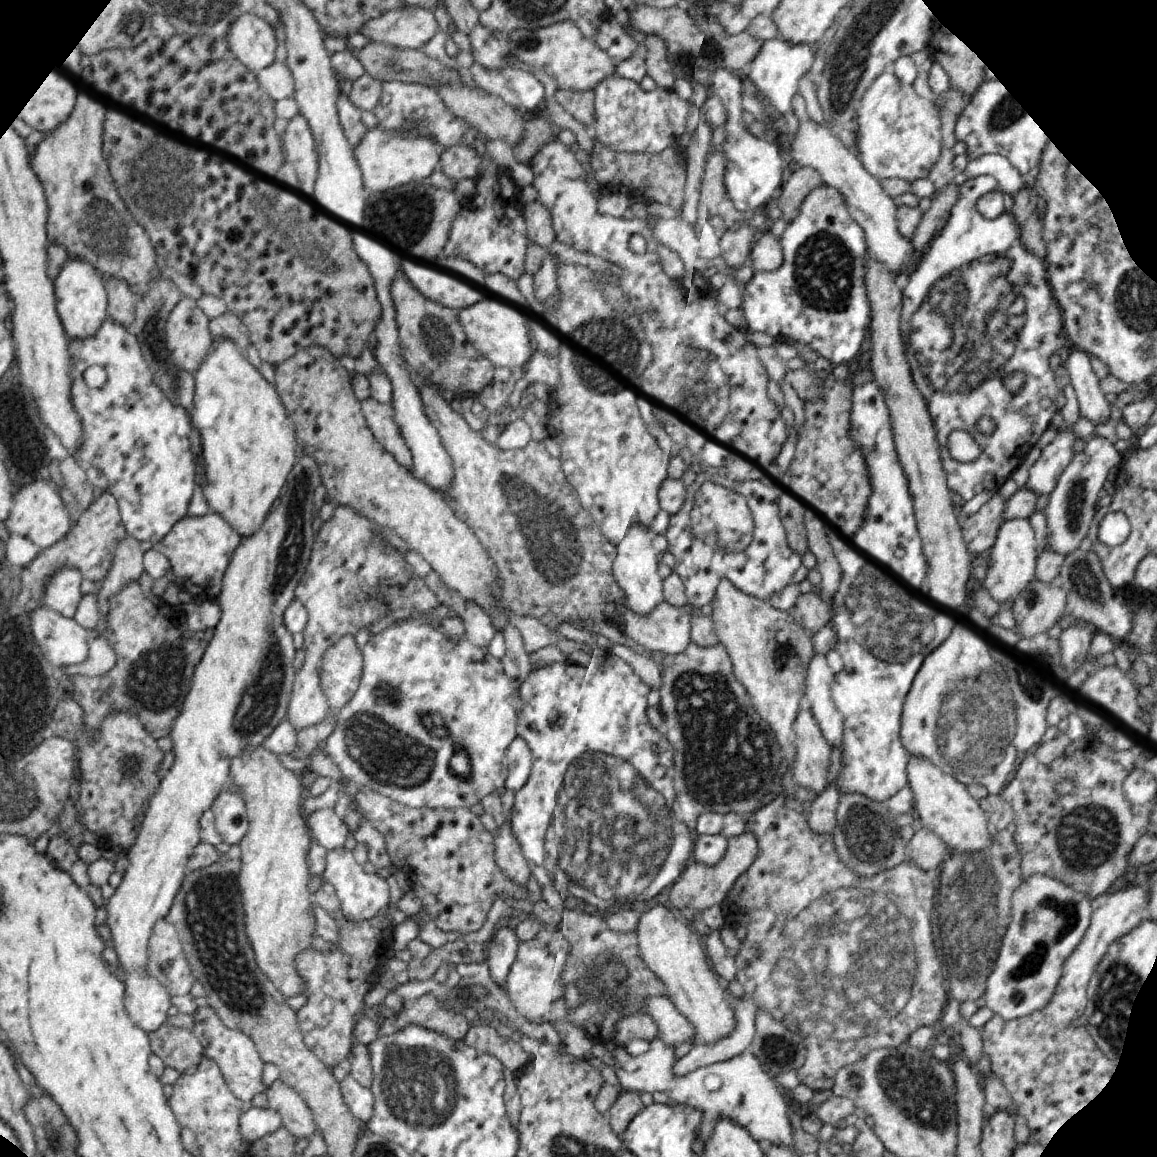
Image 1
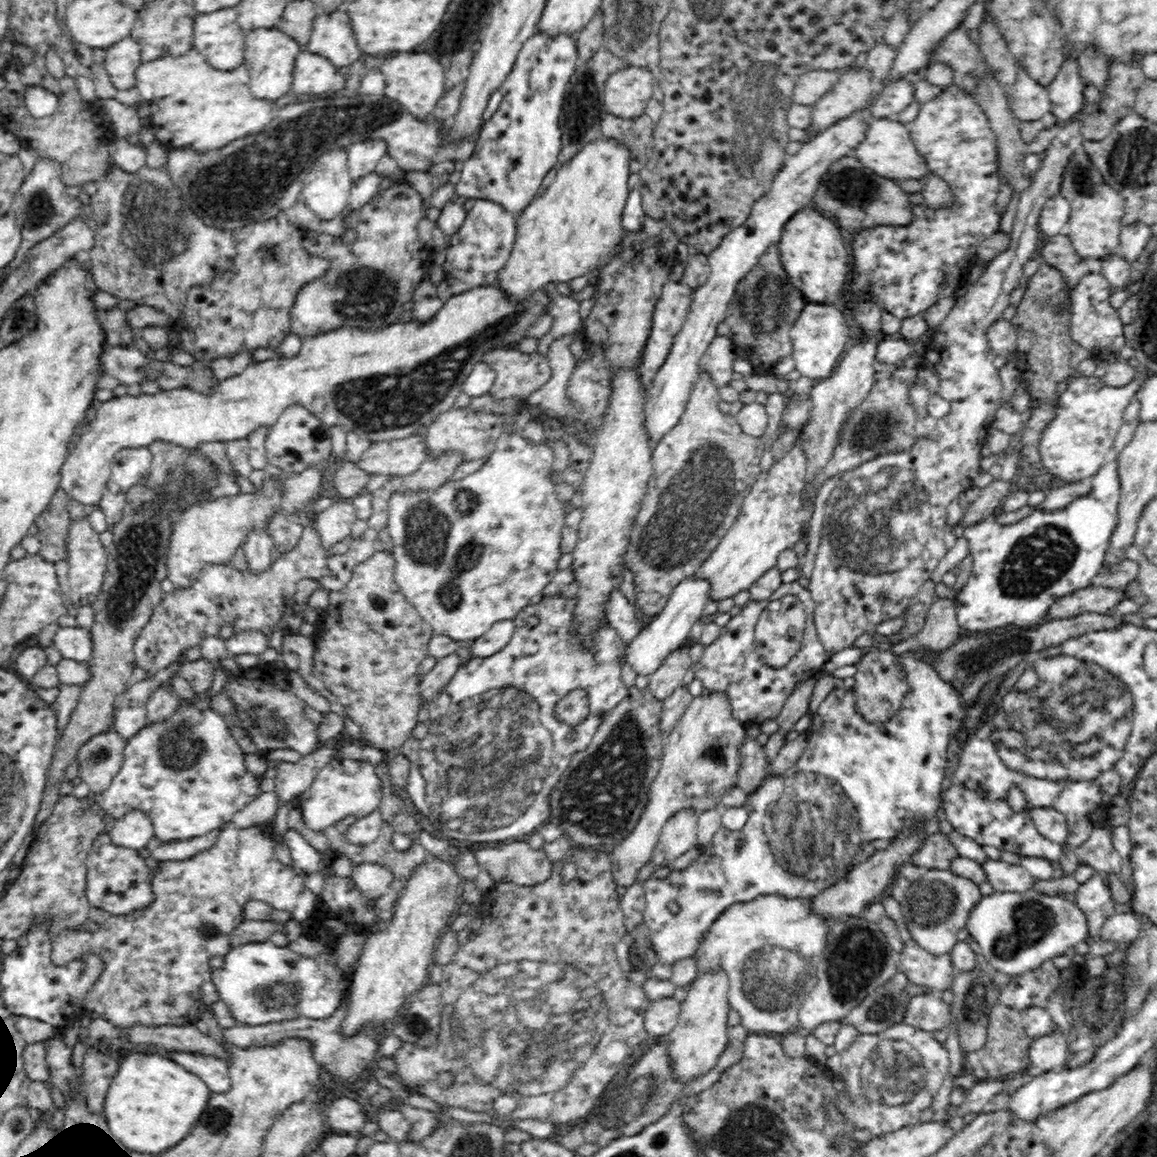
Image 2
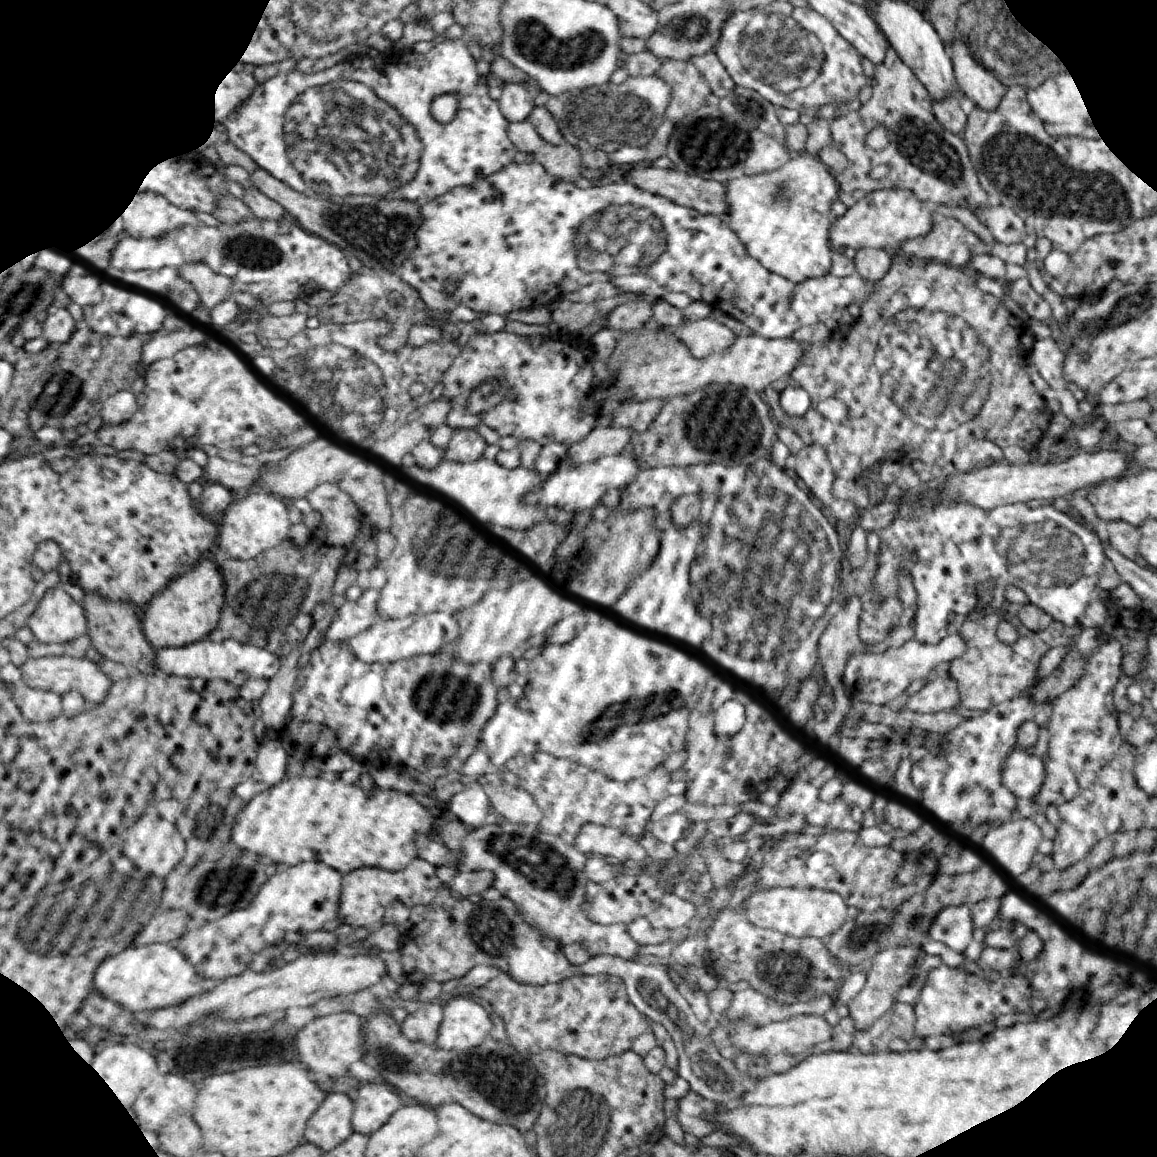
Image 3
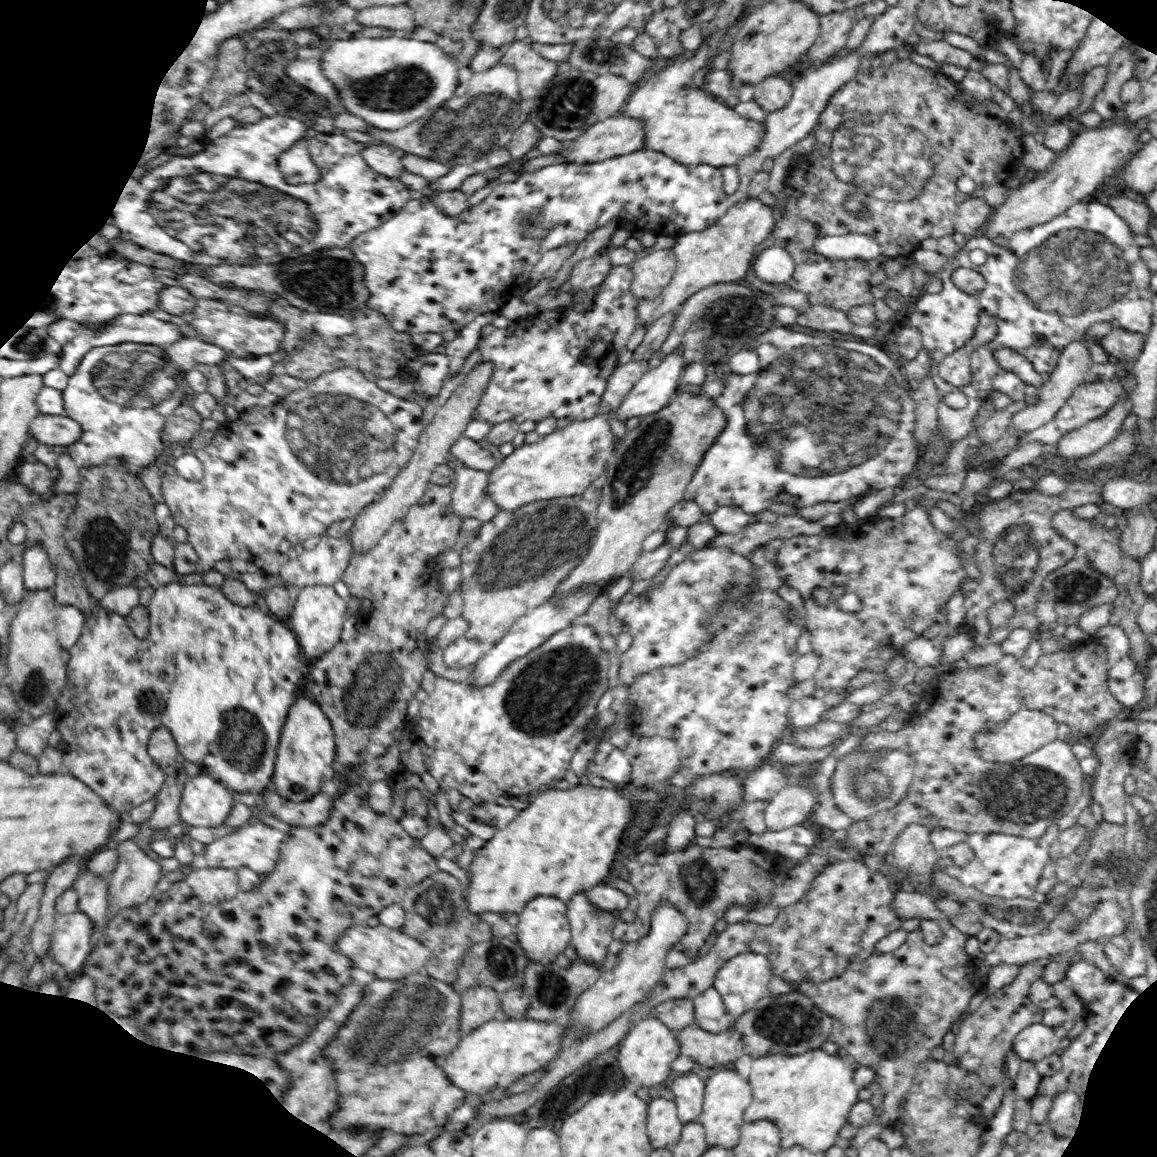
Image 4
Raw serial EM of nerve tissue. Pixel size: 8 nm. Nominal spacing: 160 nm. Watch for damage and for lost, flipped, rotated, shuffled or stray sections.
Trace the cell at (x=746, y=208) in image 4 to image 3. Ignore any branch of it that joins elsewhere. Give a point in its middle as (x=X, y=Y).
(x=657, y=366)

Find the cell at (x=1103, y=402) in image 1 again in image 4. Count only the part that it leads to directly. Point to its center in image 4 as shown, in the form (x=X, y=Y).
(x=283, y=71)

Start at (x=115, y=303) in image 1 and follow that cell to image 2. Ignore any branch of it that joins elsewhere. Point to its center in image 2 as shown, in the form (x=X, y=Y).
(x=592, y=37)

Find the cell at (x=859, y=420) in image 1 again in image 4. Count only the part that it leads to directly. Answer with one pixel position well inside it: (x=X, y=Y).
(x=434, y=269)

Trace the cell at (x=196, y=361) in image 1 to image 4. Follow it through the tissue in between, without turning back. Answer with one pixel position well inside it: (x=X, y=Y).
(x=381, y=950)

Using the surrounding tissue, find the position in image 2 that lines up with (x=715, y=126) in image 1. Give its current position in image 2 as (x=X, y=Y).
(x=1103, y=382)

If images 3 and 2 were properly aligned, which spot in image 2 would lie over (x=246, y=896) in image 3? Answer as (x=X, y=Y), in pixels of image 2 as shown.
(x=557, y=133)

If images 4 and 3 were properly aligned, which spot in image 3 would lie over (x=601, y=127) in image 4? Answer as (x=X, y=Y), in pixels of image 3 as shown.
(x=734, y=186)

